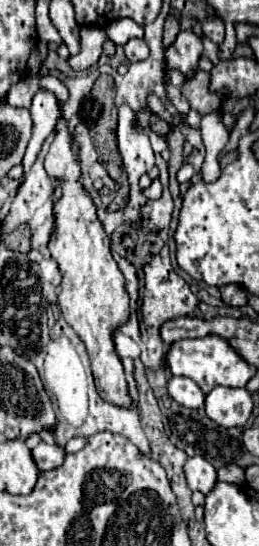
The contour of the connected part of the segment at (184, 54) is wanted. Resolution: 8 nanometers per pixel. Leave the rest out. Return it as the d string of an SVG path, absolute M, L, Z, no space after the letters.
M183 31L177 35L175 43L165 51L165 59L169 69L179 69L185 75L185 79L191 79L197 73L195 69L201 51L203 51L201 39L191 31Z

